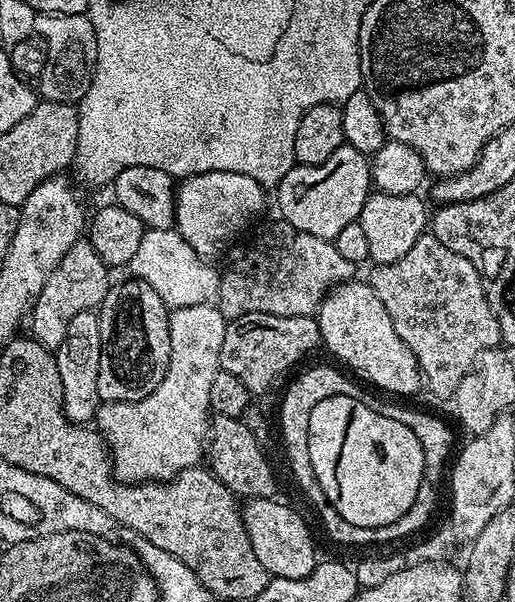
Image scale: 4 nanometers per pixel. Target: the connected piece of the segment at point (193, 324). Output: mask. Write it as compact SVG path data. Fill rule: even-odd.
M212 303L177 307L168 316L170 325L170 365L166 377L142 401L129 403L105 403L94 420L112 456L112 469L121 483L146 483L167 481L178 473L197 466L205 458L206 440L210 434L210 388L214 377L221 371L220 354L222 337L226 337L229 320Z

